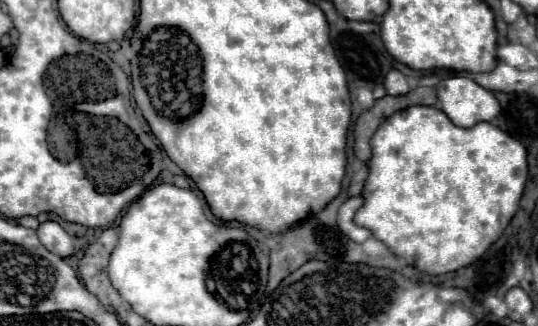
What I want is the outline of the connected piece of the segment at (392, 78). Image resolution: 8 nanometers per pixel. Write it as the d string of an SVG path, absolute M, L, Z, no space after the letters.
M392 69L386 79L384 79L384 87L388 91L388 95L404 95L410 91L410 85L406 81L406 77L398 71L398 69Z

